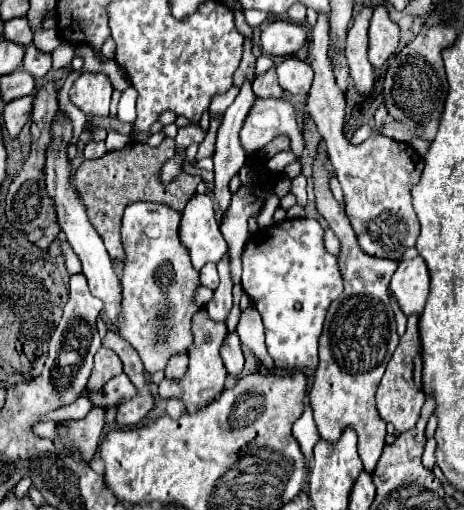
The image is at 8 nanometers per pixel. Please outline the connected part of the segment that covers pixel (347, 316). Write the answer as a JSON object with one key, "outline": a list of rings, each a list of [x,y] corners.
{"outline":[[[320,140],[318,152],[312,162],[312,180],[314,180],[314,196],[316,196],[316,210],[326,218],[328,226],[340,240],[340,254],[338,254],[338,270],[344,280],[342,294],[330,304],[324,330],[318,342],[318,368],[314,376],[314,386],[308,392],[308,402],[314,412],[314,422],[322,440],[336,442],[344,428],[354,428],[358,434],[358,454],[364,464],[364,470],[372,472],[380,458],[380,448],[384,448],[386,436],[386,422],[380,418],[374,394],[384,376],[386,364],[390,362],[396,346],[396,322],[394,312],[390,306],[388,296],[388,282],[398,266],[392,260],[368,258],[356,246],[356,234],[346,218],[344,210],[332,196],[328,188],[328,170],[324,168],[326,162],[326,142]]]}

